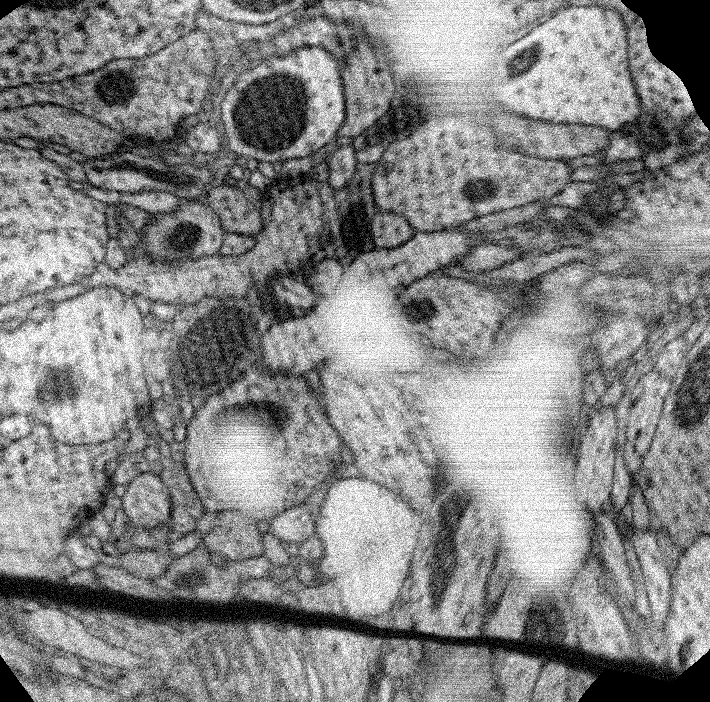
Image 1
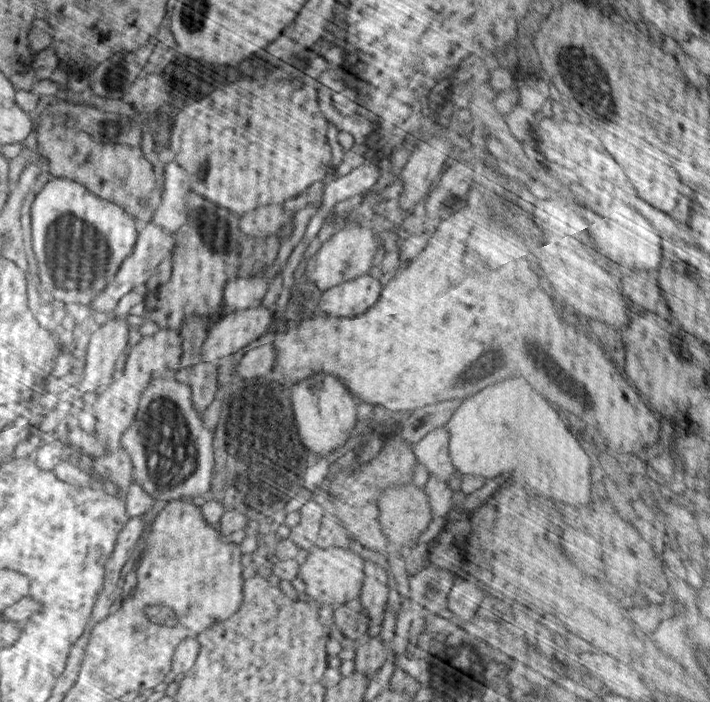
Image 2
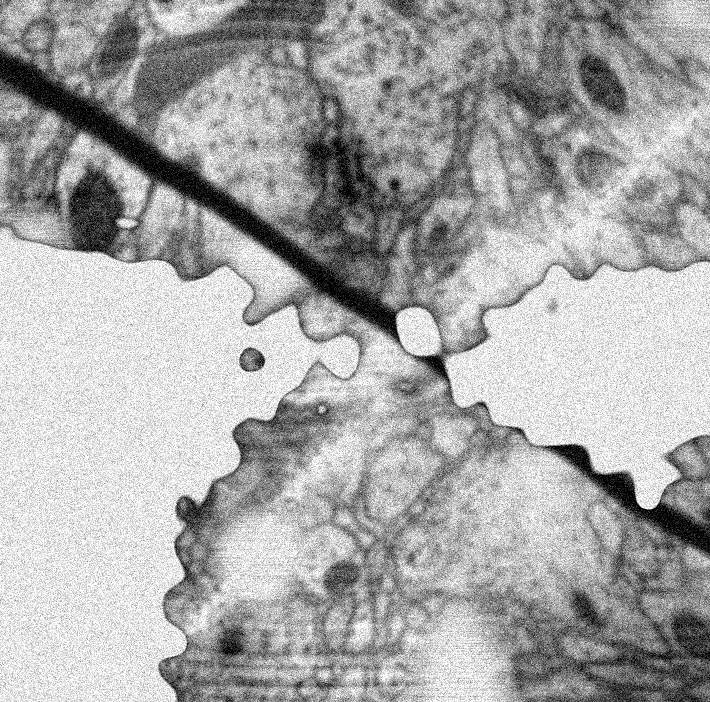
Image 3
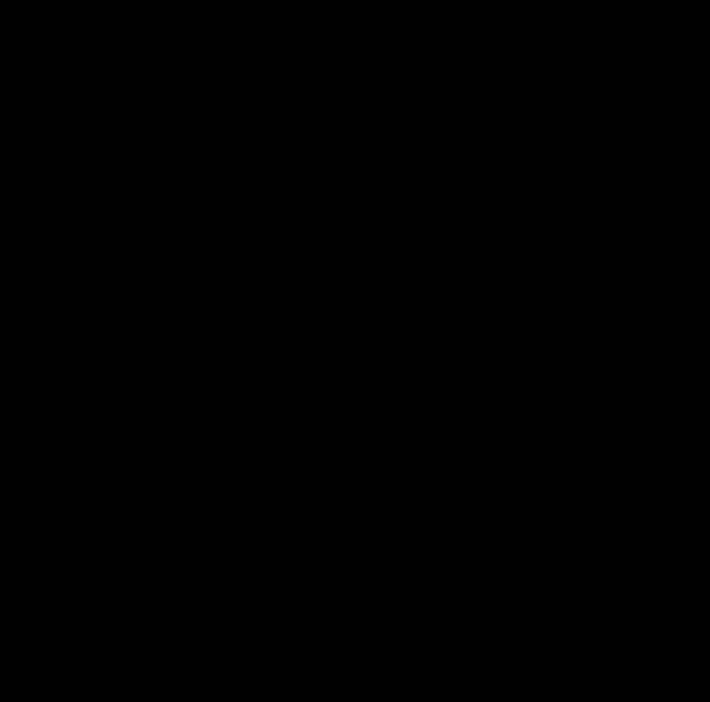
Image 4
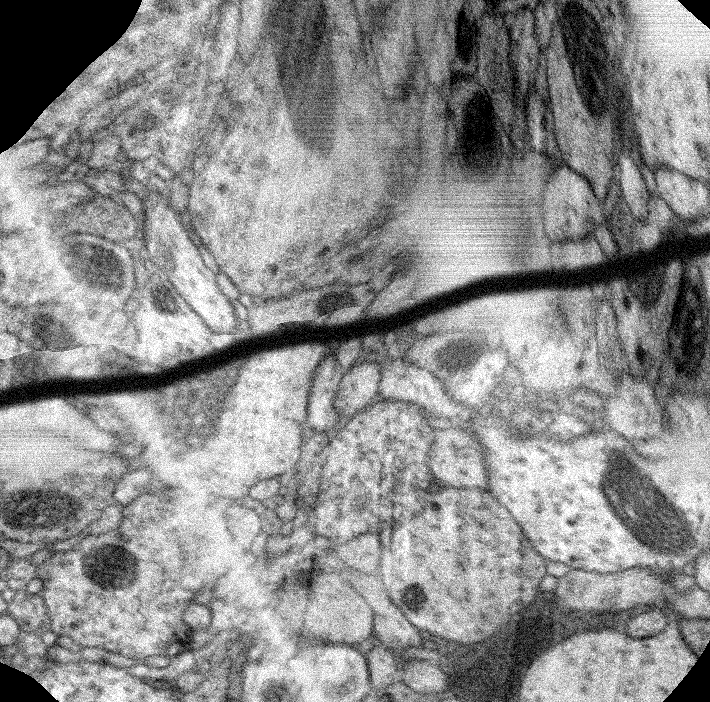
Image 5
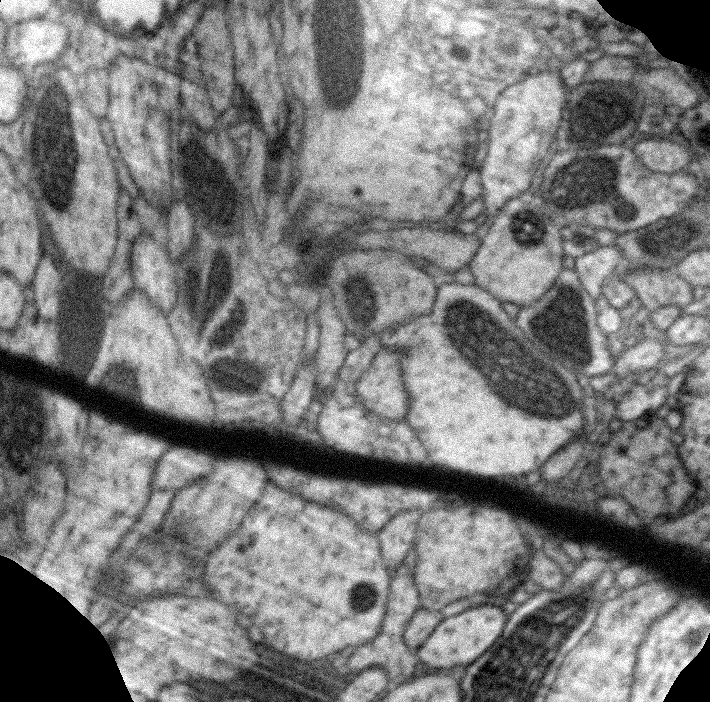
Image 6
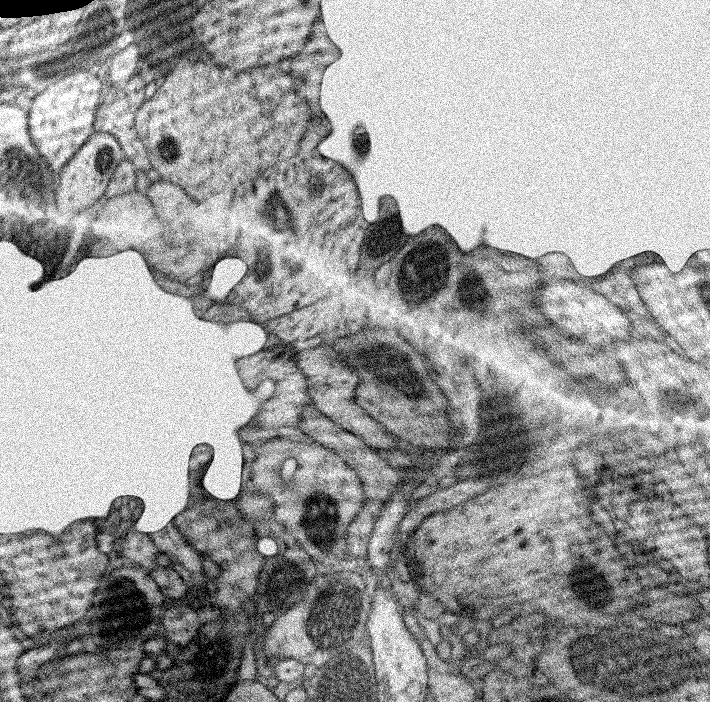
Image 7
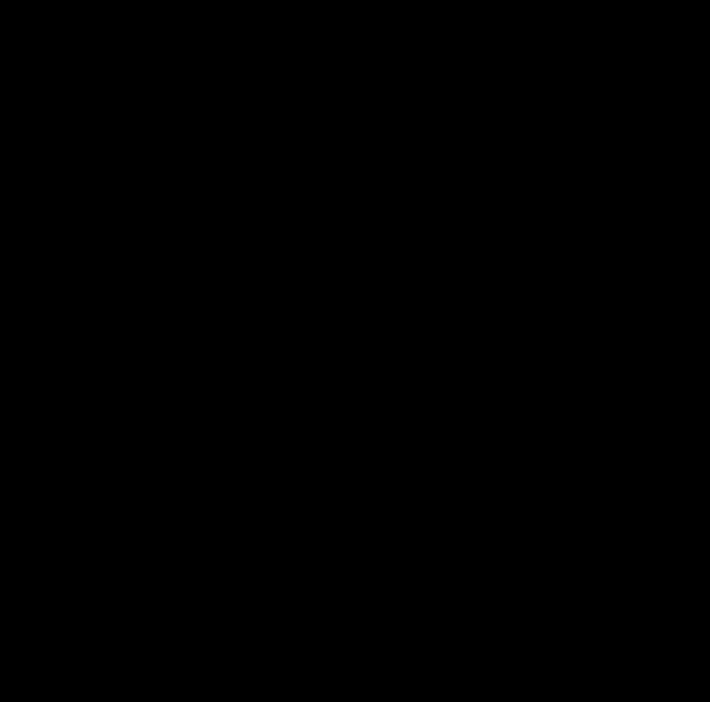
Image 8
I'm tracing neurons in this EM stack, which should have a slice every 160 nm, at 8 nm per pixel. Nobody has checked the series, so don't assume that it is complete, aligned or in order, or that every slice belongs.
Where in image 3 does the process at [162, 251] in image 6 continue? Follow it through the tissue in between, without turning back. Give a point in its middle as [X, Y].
[611, 251]

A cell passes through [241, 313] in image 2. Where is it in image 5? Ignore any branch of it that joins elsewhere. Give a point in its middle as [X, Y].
[25, 411]

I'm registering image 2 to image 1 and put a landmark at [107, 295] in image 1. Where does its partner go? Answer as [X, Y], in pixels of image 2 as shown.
[159, 522]

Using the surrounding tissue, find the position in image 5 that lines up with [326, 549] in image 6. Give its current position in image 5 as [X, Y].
[428, 558]

